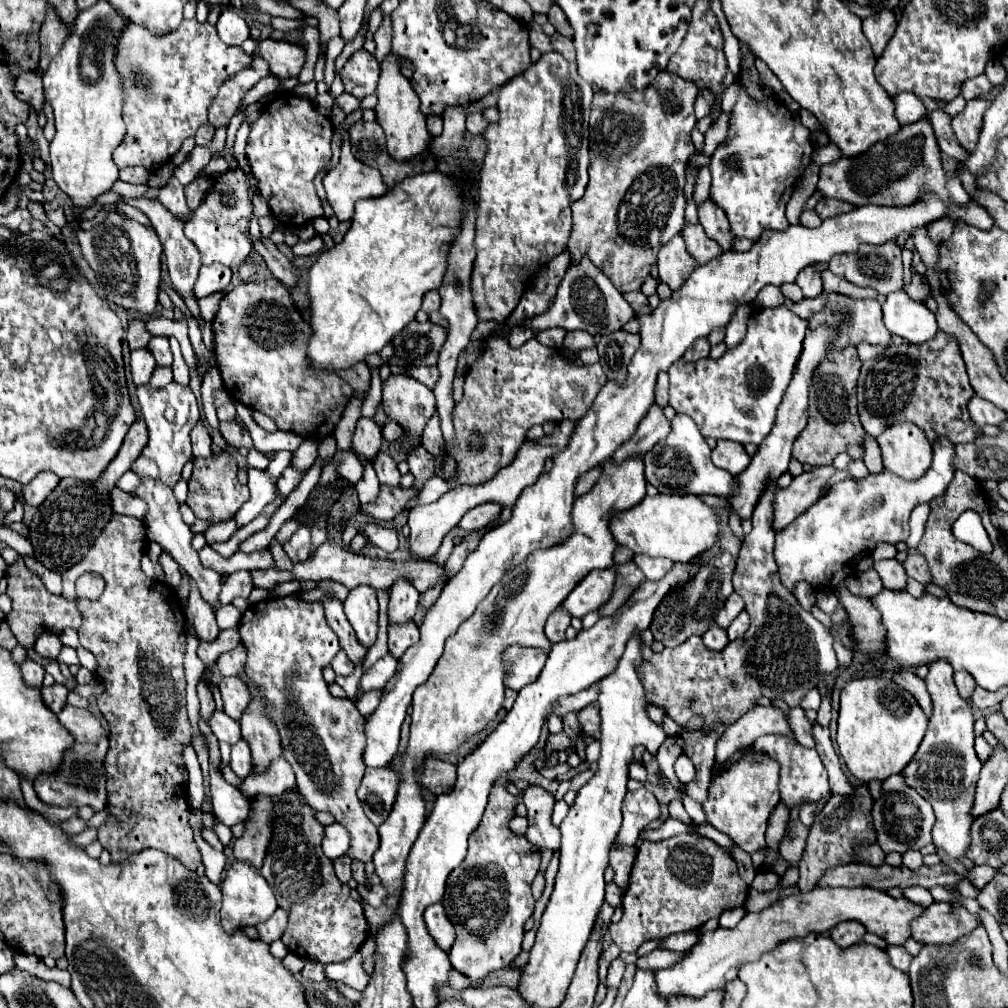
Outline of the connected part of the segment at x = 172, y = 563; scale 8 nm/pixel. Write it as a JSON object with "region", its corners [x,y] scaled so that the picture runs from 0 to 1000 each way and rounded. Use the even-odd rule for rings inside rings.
{"region":[[[161,548],[161,552],[159,552],[159,560],[161,560],[163,567],[165,567],[165,579],[171,581],[171,583],[177,583],[181,571],[179,571],[179,562],[175,560],[175,556],[173,556],[167,548]]]}

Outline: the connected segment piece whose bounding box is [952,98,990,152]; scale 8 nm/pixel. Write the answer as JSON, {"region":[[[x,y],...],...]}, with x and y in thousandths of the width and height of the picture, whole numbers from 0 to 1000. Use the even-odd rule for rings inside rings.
{"region":[[[972,97],[960,99],[958,107],[944,117],[944,129],[946,129],[952,145],[958,151],[964,151],[970,141],[970,133],[974,127],[974,115],[976,115],[976,109],[980,107],[980,103],[982,103],[982,99],[972,99]]]}

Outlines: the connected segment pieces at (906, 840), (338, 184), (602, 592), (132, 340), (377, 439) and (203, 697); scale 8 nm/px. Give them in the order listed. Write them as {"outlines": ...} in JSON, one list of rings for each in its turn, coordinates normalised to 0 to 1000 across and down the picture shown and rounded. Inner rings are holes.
{"outlines":[[[[893,768],[883,770],[881,774],[875,776],[875,788],[865,800],[865,813],[867,813],[867,821],[871,827],[873,841],[877,845],[893,845],[895,847],[899,843],[913,843],[915,839],[925,835],[925,829],[923,829],[923,823],[927,817],[925,800],[905,780],[901,780],[897,770],[893,770]],[[891,800],[907,800],[905,802],[907,810],[893,808]]],[[[341,139],[339,143],[339,155],[335,165],[331,165],[323,173],[321,187],[325,200],[337,220],[349,218],[353,198],[375,196],[385,190],[385,185],[379,181],[377,171],[353,159],[345,139]]],[[[587,565],[556,599],[565,611],[579,613],[583,607],[593,605],[607,589],[611,565]]],[[[139,313],[131,315],[127,321],[127,343],[129,343],[129,347],[147,345],[149,337],[151,337],[151,331],[145,325],[145,317],[141,317]]],[[[357,415],[353,421],[349,442],[361,450],[363,454],[371,456],[379,440],[379,425],[369,415]]],[[[202,667],[200,675],[198,675],[198,679],[196,679],[196,692],[198,692],[198,708],[200,708],[200,712],[206,716],[206,714],[210,712],[212,704],[214,704],[214,698],[212,698],[210,687],[206,685],[204,675],[206,675],[206,667]]]]}

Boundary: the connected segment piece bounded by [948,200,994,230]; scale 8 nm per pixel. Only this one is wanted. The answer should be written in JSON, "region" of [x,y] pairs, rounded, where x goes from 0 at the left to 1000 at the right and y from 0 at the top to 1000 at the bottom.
{"region":[[[964,198],[964,202],[960,202],[960,206],[948,206],[948,210],[940,212],[946,218],[960,218],[962,224],[968,224],[972,228],[982,228],[986,224],[986,216],[980,212],[978,206],[974,206],[972,202],[968,202]]]}

